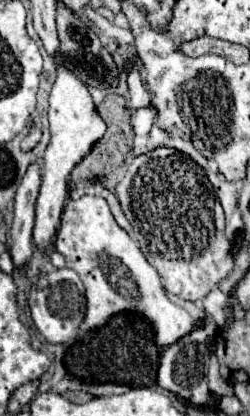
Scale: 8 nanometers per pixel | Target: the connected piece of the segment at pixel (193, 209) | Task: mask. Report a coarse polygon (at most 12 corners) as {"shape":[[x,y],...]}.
{"shape":[[158,146],[116,186],[166,292],[202,300],[232,272],[204,170]]}

